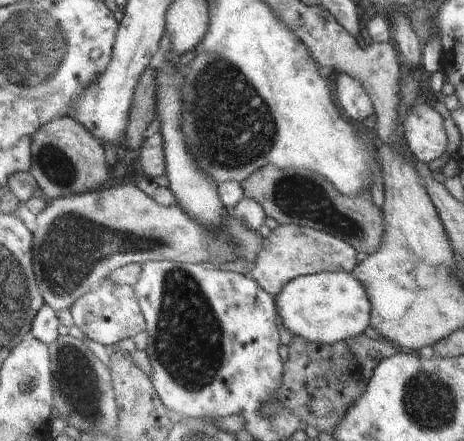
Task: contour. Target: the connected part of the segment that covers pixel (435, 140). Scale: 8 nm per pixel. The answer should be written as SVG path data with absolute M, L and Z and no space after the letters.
M421 100L409 110L403 122L405 142L413 156L427 165L443 156L446 150L444 119L434 109Z

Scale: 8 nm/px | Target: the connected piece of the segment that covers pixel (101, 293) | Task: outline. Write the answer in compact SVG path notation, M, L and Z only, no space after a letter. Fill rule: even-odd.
M106 278L97 289L87 292L71 307L74 324L84 332L87 338L100 344L115 345L124 338L133 338L138 332L146 330L146 317L137 300L132 285L119 285Z

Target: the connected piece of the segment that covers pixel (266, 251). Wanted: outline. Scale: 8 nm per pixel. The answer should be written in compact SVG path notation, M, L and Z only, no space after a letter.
M278 225L268 236L263 238L253 267L249 272L262 290L276 297L287 282L300 275L311 275L324 271L344 271L352 273L360 261L360 254L341 238L310 227L298 225Z

